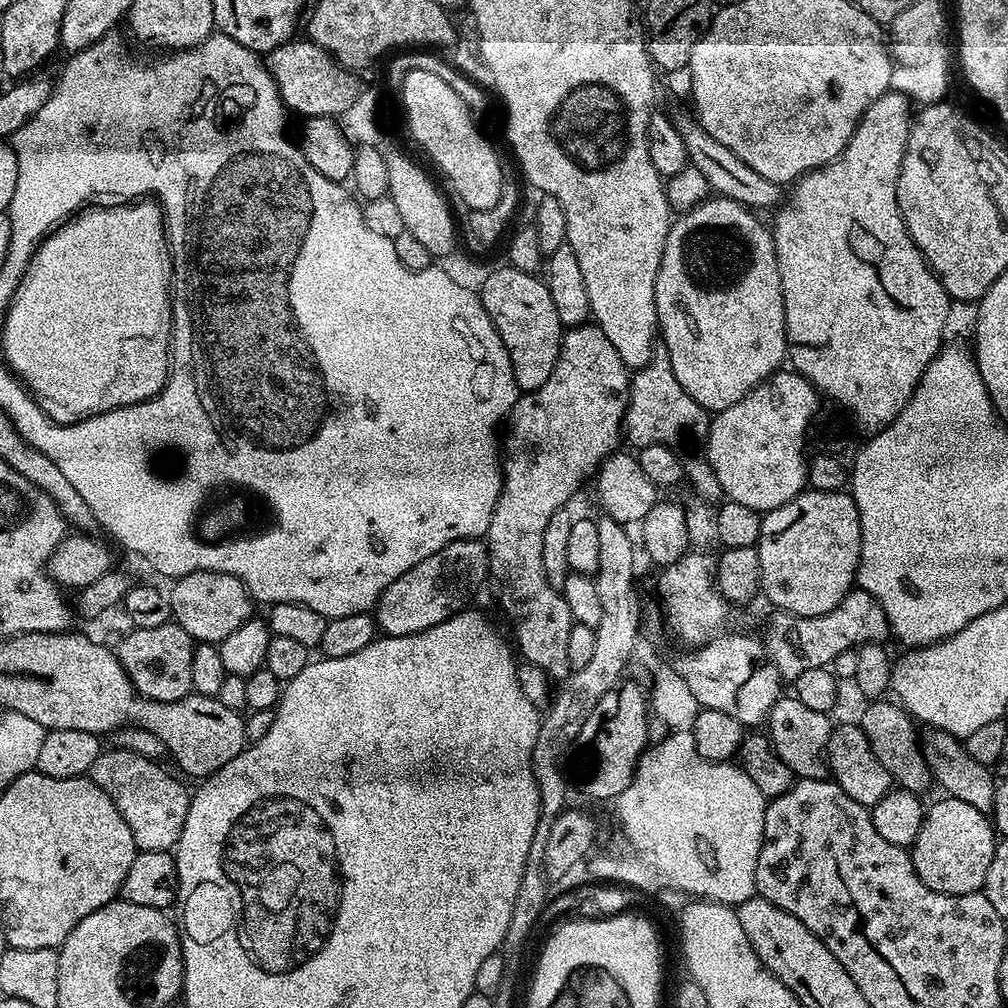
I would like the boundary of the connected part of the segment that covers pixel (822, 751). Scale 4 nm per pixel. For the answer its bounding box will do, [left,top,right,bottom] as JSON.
[766,694,834,780]

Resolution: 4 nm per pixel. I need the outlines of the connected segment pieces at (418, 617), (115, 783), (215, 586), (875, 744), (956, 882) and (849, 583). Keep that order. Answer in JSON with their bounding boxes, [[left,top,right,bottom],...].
[[374,539,488,636],[90,750,189,852],[168,572,254,645],[858,698,934,794],[910,796,998,896],[755,490,860,616]]

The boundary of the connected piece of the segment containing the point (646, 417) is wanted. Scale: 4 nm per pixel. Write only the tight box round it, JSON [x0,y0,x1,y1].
[622,351,709,450]

